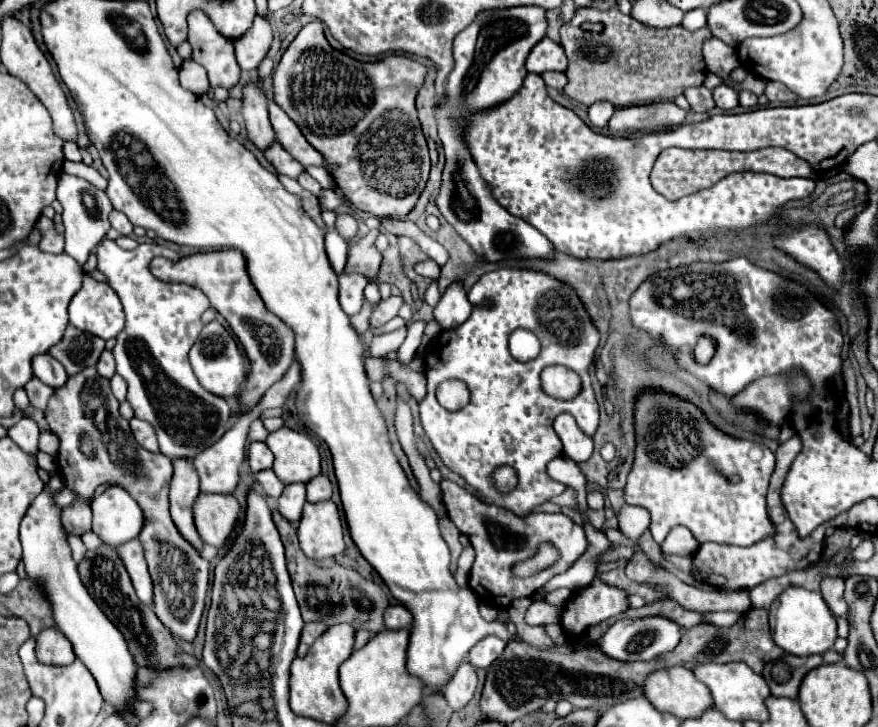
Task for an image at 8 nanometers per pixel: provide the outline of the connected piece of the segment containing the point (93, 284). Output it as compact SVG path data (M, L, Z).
M83 272L81 290L77 290L69 304L69 322L83 332L109 340L123 330L125 314L113 288Z

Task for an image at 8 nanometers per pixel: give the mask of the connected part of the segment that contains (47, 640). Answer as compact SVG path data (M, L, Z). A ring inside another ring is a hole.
M45 628L37 636L37 646L35 654L41 664L51 664L51 666L67 666L75 660L75 652L69 644L69 640L57 630L57 628Z

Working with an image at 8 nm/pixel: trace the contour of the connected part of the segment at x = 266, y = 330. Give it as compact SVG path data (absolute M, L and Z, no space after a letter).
M231 248L231 250L197 252L177 262L156 257L151 261L149 269L151 274L155 274L165 282L183 282L203 290L211 306L227 320L229 328L239 338L251 366L237 398L239 400L237 414L243 414L249 408L257 406L261 396L269 390L269 386L281 380L291 362L295 360L295 336L293 330L279 316L273 316L273 312L265 308L261 296L257 296L257 288L253 288L253 282L245 272L245 256L241 256L239 250Z

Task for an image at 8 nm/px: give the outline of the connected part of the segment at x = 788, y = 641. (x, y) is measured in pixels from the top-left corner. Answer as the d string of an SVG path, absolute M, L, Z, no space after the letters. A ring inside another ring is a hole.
M793 586L787 588L773 602L773 606L769 610L769 624L771 624L775 644L793 656L823 654L823 652L831 650L837 640L835 616L829 612L829 608L819 592L805 590L805 588L793 588Z

